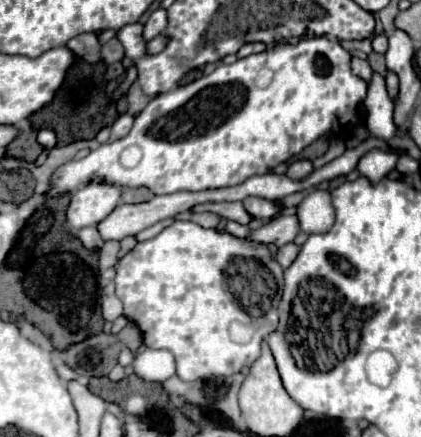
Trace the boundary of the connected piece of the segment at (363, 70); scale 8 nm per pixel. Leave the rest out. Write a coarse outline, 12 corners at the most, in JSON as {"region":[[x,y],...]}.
{"region":[[353,57],[351,67],[363,81],[371,81],[373,69],[365,59]]}

